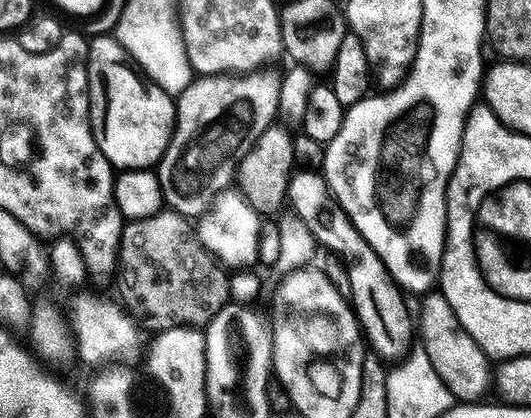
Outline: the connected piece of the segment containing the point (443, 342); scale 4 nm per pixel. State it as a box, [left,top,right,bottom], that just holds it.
[418,290,494,402]

